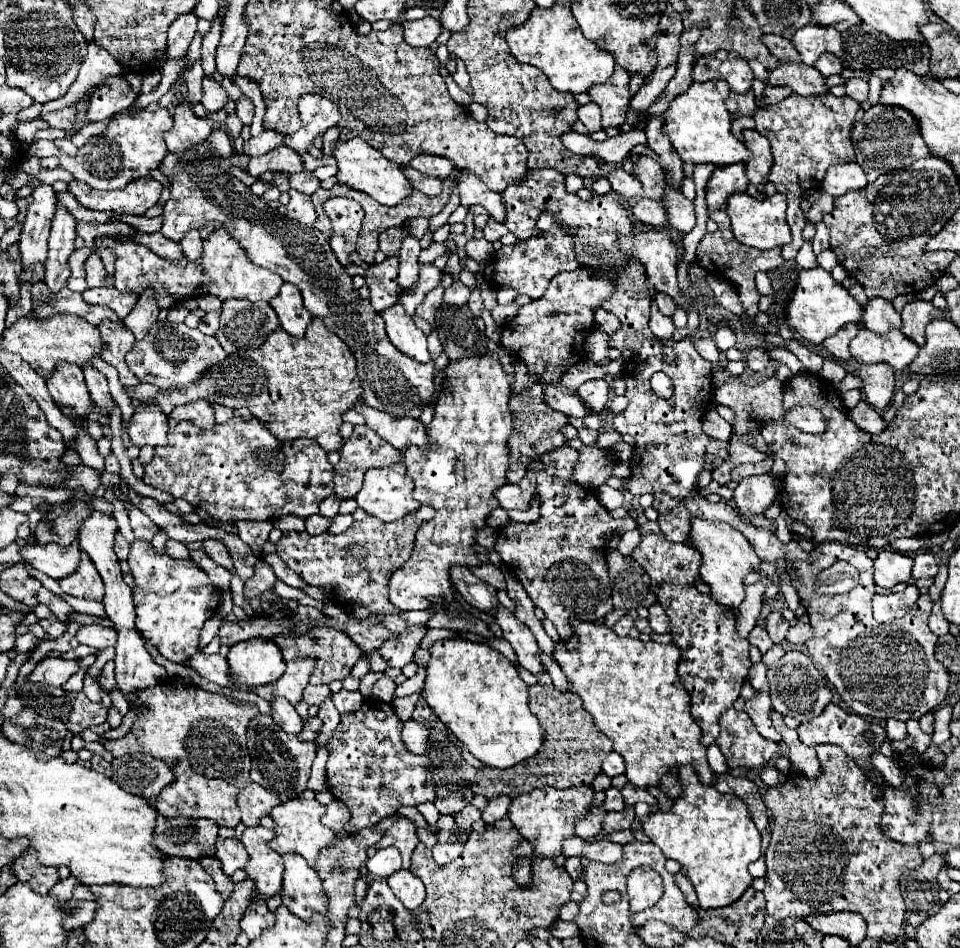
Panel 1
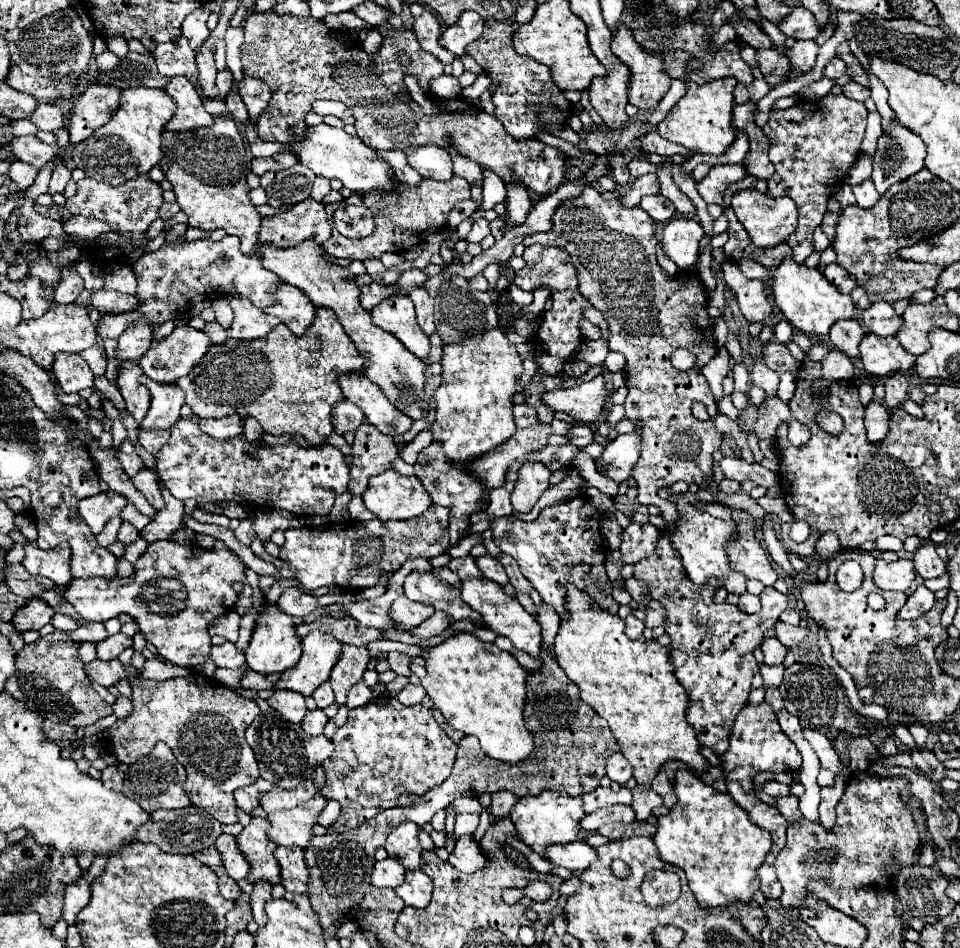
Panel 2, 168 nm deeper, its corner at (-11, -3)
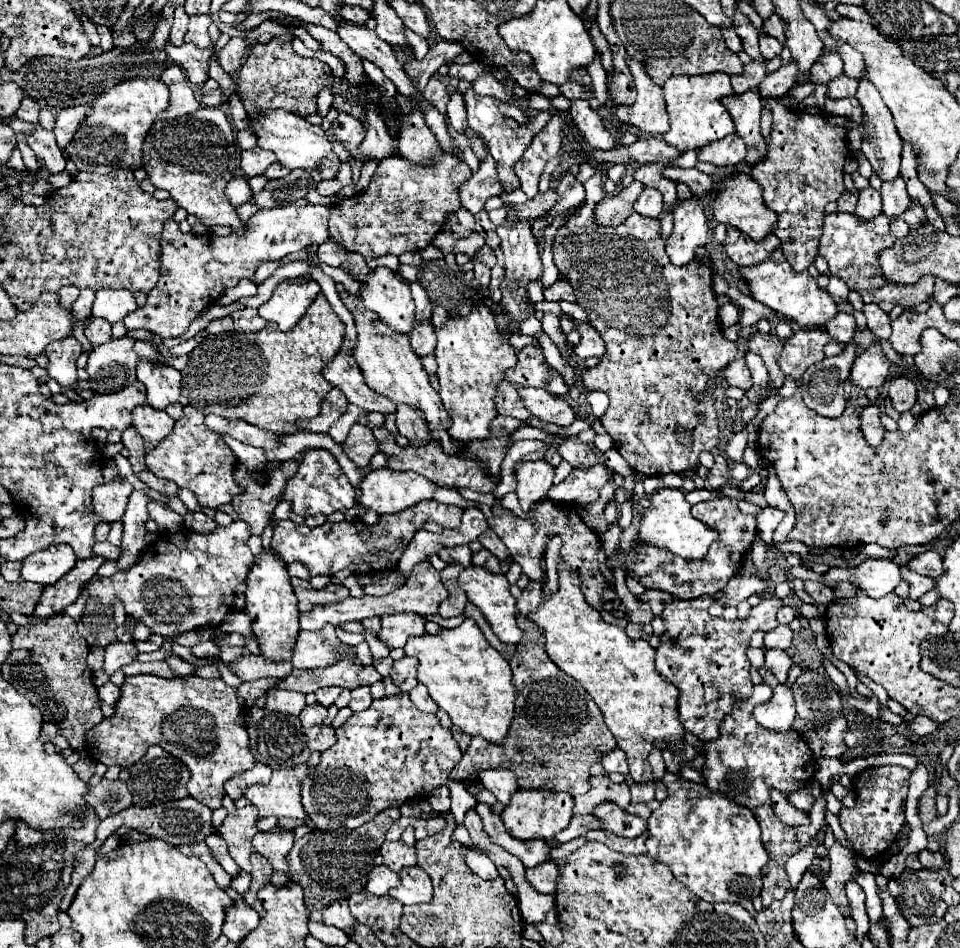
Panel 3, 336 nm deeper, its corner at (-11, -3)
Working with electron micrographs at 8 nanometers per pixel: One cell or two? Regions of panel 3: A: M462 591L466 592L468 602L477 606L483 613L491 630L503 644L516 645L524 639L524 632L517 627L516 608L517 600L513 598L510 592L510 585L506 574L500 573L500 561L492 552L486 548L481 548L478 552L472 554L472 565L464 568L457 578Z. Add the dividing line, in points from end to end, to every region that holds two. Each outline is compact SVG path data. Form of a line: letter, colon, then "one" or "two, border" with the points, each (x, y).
A: two, border (472, 565), (486, 567), (491, 571), (499, 573)

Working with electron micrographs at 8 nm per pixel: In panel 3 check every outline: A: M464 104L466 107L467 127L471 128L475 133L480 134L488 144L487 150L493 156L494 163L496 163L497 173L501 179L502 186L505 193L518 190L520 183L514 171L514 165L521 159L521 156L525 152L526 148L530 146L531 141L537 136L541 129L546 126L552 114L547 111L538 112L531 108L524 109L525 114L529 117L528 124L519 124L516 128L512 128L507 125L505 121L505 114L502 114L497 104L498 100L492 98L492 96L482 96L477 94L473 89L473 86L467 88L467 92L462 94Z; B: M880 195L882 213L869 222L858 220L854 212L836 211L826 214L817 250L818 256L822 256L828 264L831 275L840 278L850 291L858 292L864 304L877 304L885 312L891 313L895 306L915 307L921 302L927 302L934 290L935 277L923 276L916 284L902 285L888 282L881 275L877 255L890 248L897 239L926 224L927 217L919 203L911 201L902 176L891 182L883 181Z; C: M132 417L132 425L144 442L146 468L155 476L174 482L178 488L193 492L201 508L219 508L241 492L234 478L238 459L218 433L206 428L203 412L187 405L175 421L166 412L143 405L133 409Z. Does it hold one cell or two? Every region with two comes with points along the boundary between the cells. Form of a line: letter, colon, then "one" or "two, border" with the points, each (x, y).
A: one
B: two, border (913, 202), (902, 214), (888, 216), (881, 213)
C: two, border (176, 421), (169, 433), (153, 449), (146, 453)

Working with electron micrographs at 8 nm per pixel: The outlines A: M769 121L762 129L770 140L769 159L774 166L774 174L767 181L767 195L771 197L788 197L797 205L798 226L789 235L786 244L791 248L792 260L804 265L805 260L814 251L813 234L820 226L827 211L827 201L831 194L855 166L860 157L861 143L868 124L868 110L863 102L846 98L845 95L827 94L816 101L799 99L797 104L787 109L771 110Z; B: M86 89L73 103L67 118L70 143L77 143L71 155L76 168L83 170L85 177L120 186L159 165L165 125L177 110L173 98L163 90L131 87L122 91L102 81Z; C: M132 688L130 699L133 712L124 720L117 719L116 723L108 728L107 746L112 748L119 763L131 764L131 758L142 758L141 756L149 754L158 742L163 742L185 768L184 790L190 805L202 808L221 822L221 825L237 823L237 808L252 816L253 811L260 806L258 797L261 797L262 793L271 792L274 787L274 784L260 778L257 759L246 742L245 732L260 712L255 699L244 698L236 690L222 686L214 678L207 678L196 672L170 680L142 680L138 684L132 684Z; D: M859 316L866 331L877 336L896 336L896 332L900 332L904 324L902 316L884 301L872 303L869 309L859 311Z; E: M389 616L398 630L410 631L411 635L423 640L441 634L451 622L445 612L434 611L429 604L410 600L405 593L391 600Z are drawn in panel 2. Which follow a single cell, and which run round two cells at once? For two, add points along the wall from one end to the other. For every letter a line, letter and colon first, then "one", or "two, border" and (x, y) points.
A: one
B: two, border (122, 91), (117, 108), (109, 119), (84, 140), (77, 143)
C: two, border (259, 777), (249, 785), (244, 785), (234, 792), (234, 801), (238, 807)
D: one
E: two, border (434, 611), (422, 621), (411, 631)

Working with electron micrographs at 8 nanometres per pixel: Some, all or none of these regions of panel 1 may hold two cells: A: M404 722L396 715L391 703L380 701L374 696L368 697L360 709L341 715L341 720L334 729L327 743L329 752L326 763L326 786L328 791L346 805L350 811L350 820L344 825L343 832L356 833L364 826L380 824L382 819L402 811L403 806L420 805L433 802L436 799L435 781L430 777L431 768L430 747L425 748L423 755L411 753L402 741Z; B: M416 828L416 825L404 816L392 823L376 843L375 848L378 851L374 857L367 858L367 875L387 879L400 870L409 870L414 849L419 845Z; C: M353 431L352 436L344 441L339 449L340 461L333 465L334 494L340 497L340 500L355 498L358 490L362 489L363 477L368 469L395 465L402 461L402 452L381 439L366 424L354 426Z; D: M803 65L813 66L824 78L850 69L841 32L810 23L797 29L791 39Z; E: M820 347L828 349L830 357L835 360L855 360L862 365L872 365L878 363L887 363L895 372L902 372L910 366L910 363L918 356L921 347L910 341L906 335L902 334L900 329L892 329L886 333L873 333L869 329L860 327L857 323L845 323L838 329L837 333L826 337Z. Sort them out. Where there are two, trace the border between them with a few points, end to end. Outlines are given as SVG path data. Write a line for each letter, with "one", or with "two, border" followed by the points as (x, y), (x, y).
A: one
B: two, border (377, 848), (394, 847), (399, 852), (401, 858), (401, 869)
C: one
D: two, border (813, 66), (813, 63), (823, 53), (831, 52), (839, 60), (843, 68)
E: two, border (860, 327), (849, 341), (849, 353), (852, 358)

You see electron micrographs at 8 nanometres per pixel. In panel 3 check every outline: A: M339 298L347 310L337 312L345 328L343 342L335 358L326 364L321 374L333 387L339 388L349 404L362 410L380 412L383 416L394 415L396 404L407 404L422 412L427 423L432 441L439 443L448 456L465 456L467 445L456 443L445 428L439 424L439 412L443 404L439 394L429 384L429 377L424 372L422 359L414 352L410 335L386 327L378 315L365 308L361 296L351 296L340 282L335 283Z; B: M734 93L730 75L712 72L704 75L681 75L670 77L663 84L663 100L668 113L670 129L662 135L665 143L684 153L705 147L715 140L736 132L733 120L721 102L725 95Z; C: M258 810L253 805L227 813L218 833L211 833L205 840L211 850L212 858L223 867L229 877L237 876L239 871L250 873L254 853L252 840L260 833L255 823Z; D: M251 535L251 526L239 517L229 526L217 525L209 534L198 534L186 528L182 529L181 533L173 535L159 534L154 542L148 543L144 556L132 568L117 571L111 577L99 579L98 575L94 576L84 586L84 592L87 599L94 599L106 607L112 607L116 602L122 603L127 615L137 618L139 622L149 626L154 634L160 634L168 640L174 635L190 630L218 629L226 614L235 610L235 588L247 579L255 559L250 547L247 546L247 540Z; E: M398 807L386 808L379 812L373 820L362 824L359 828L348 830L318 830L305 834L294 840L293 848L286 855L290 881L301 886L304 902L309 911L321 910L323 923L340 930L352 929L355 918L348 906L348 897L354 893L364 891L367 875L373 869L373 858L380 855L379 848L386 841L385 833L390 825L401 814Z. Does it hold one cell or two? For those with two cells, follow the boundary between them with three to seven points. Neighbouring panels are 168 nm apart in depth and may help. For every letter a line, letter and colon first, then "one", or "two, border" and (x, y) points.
A: two, border (348, 309), (356, 332), (352, 355), (357, 366), (365, 382), (395, 405)
B: one
C: two, border (217, 833), (226, 843), (228, 854), (240, 870)
D: one
E: two, border (347, 899), (337, 899), (323, 911)

